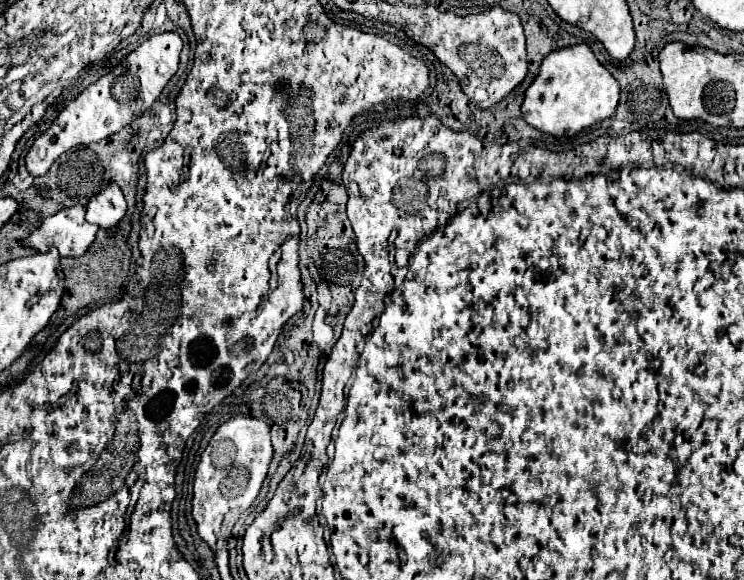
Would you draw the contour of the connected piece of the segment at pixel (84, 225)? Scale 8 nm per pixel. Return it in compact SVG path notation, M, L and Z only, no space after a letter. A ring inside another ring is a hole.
M72 206L46 218L38 230L34 230L26 244L38 252L58 248L60 256L82 256L96 238L98 226L88 224L84 206Z

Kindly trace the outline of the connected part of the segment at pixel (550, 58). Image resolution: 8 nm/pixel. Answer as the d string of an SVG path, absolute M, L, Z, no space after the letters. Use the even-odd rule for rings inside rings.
M576 44L550 52L542 64L536 80L528 86L522 104L522 118L536 130L562 138L573 136L614 114L618 106L620 88L612 74L596 60L588 44Z

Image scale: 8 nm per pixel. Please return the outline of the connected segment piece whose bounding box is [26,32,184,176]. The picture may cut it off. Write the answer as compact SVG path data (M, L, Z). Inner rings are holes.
M176 32L156 34L150 40L146 40L138 50L130 52L124 58L124 62L120 62L114 70L90 84L58 114L56 122L32 144L32 148L26 154L28 172L32 176L44 176L48 168L68 150L100 142L126 128L130 122L134 122L144 110L148 110L160 98L162 90L176 74L182 46L182 38Z

